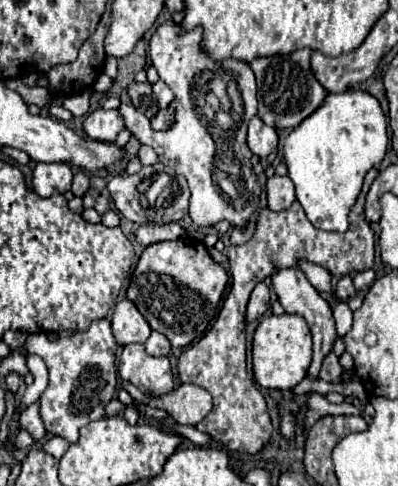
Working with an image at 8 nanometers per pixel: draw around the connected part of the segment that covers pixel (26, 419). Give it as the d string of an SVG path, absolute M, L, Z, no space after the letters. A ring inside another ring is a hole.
M32 403L22 415L20 415L20 427L26 429L34 441L42 441L46 439L46 429L42 425L42 419L38 415L38 403Z

